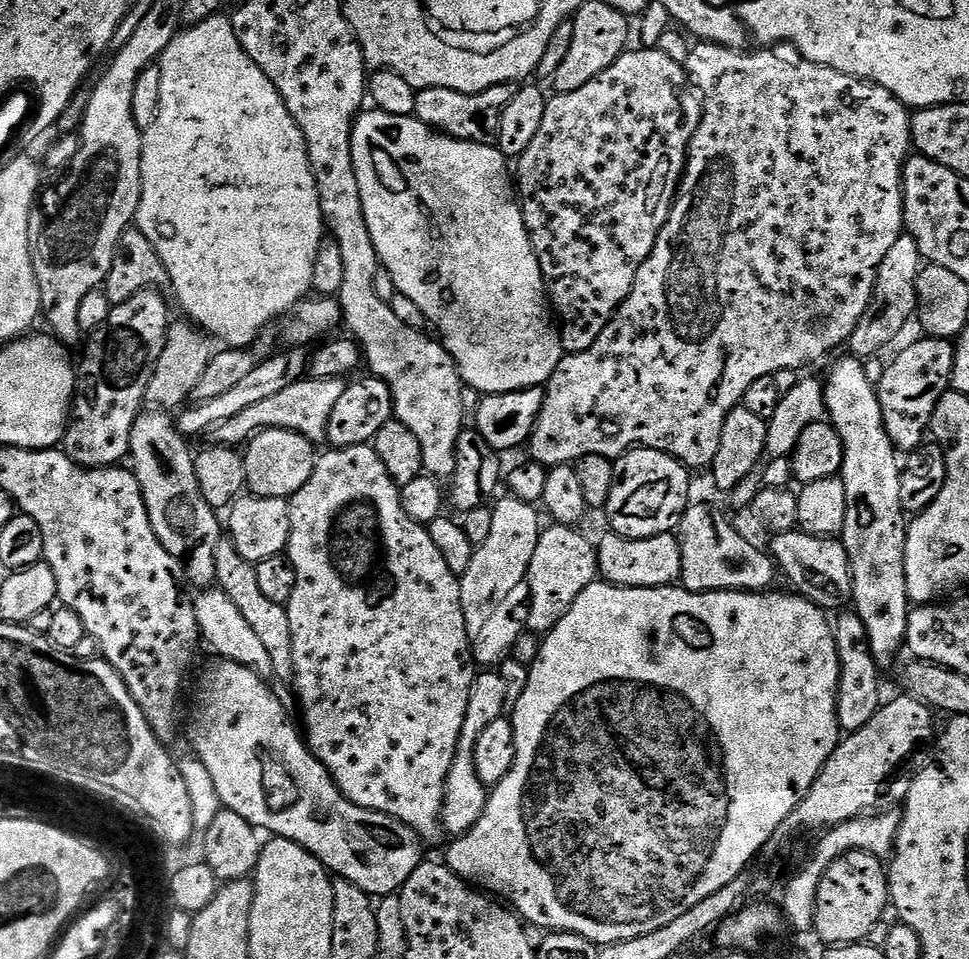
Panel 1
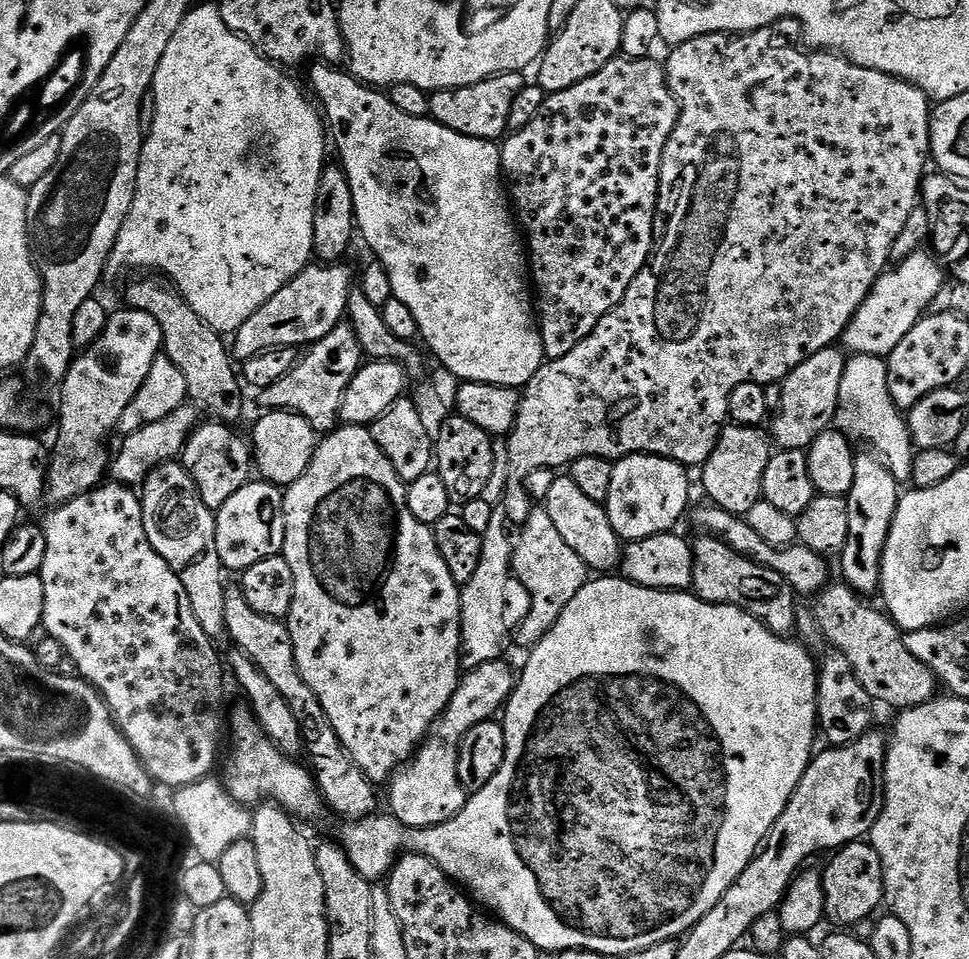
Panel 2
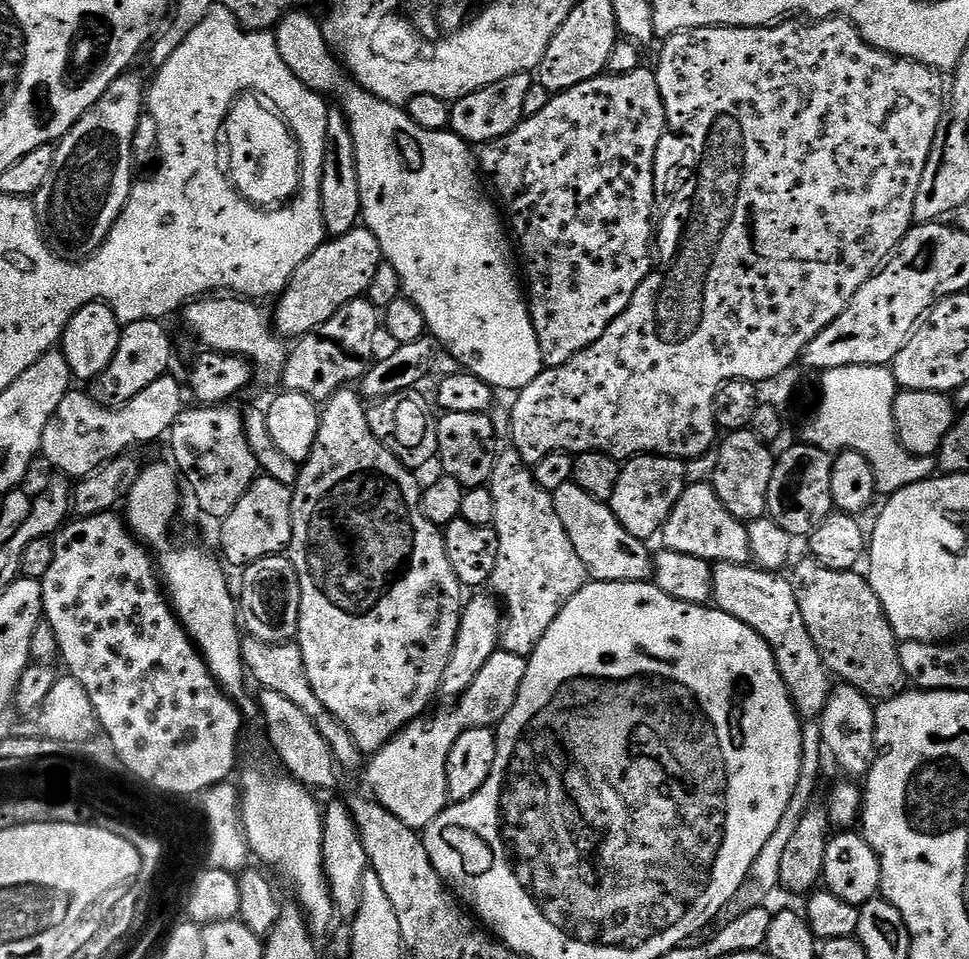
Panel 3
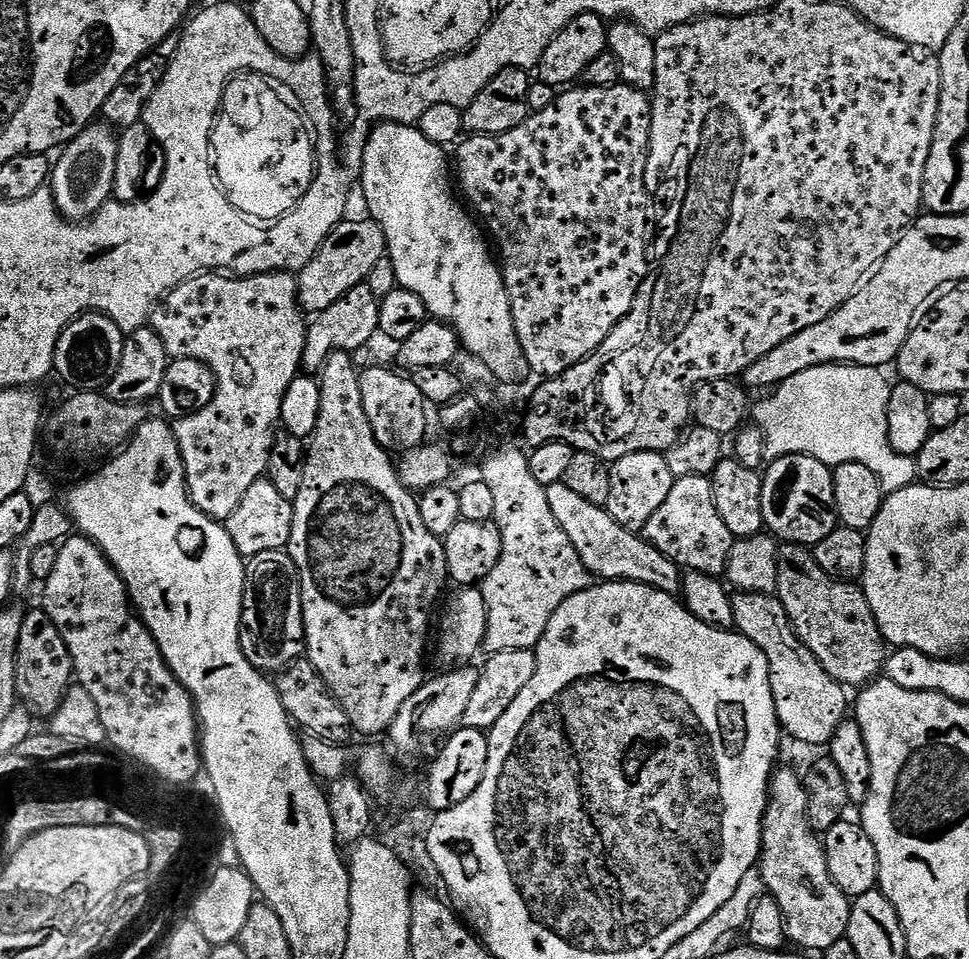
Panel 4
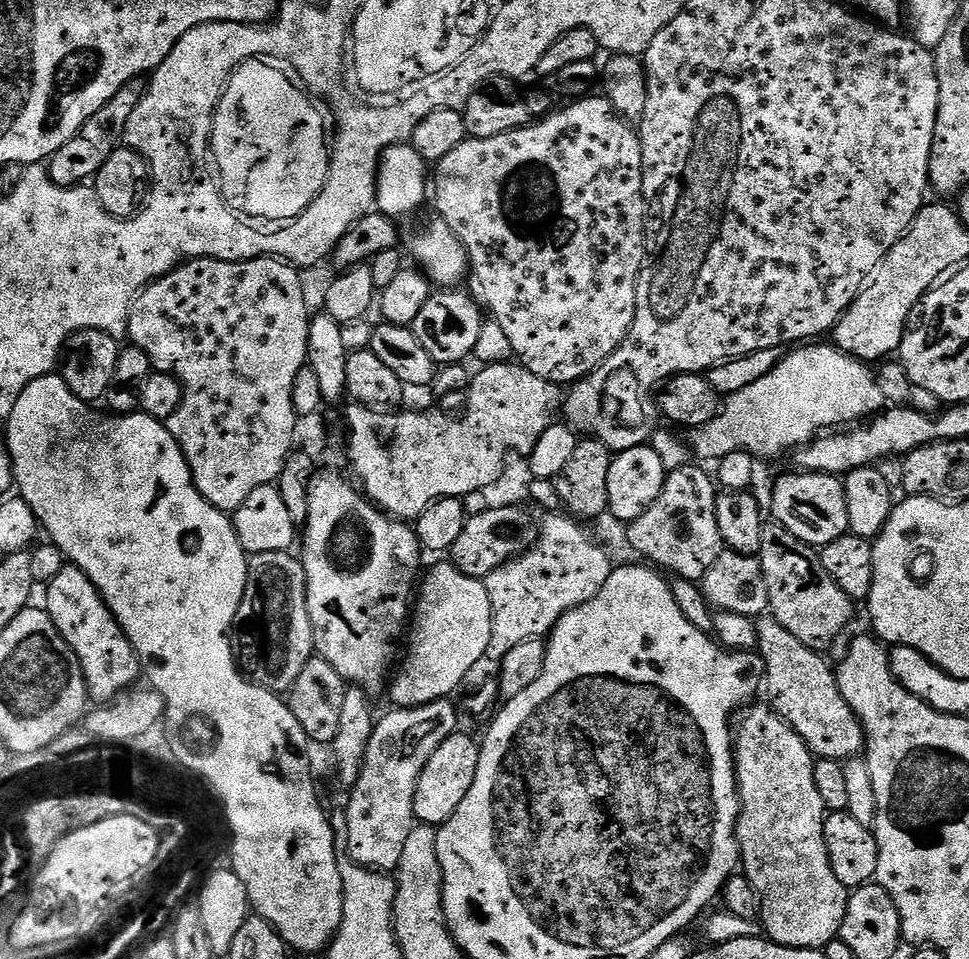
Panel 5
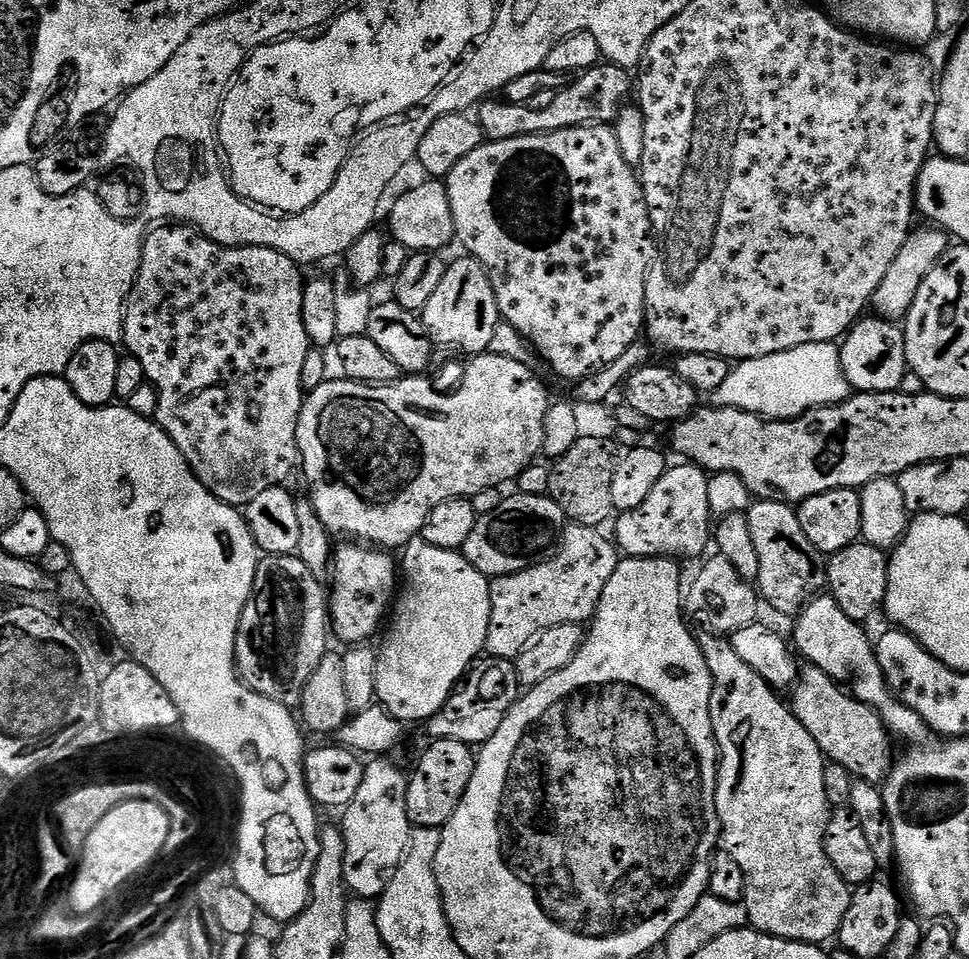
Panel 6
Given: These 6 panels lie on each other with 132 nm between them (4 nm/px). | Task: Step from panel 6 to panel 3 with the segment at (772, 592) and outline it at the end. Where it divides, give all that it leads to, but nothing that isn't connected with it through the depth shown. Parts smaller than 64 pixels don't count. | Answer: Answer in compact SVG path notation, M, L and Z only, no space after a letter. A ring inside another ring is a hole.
M805 558L790 572L790 579L806 630L810 630L818 654L822 654L824 665L837 681L854 686L876 702L905 691L900 644L882 610L882 602L878 602L874 590L859 571L826 570L817 560Z

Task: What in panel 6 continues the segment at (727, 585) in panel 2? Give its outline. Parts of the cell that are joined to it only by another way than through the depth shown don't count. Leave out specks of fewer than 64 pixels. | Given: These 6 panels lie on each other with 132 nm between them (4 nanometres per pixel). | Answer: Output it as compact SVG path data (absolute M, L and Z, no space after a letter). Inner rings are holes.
M811 666L801 667L798 683L791 689L790 711L796 715L798 722L802 722L802 726L806 726L806 730L810 730L814 742L818 742L831 763L843 766L856 780L883 785L888 779L888 769L894 763L893 737L873 708L840 688L843 687L822 670Z

